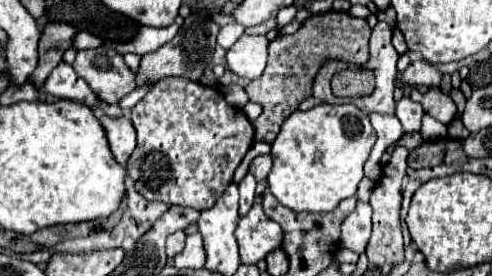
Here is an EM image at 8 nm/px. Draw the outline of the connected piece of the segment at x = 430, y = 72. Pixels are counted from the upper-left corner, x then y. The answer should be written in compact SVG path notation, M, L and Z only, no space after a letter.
M414 60L410 62L410 66L398 74L396 84L398 88L416 88L416 86L438 86L442 80L442 72L438 72L434 66L426 64L424 60Z

